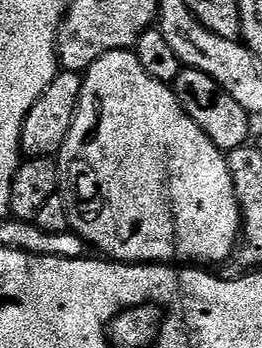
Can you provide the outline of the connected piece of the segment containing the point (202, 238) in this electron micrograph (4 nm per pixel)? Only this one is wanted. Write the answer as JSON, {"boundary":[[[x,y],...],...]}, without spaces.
{"boundary":[[[134,50],[110,51],[105,53],[83,75],[83,88],[79,94],[79,104],[73,117],[73,125],[63,142],[63,148],[57,153],[59,165],[59,185],[69,209],[70,230],[80,235],[100,256],[116,263],[154,263],[188,259],[191,265],[211,265],[223,263],[232,258],[241,239],[243,213],[239,210],[239,198],[233,185],[231,170],[227,164],[227,155],[219,150],[202,129],[187,116],[179,103],[174,90],[168,84],[157,81],[141,69],[141,61]]]}

